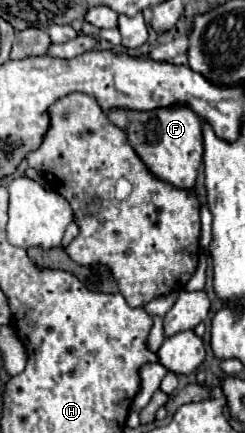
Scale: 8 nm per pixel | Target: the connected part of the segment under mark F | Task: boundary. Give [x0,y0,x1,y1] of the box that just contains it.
[107,104,203,188]

